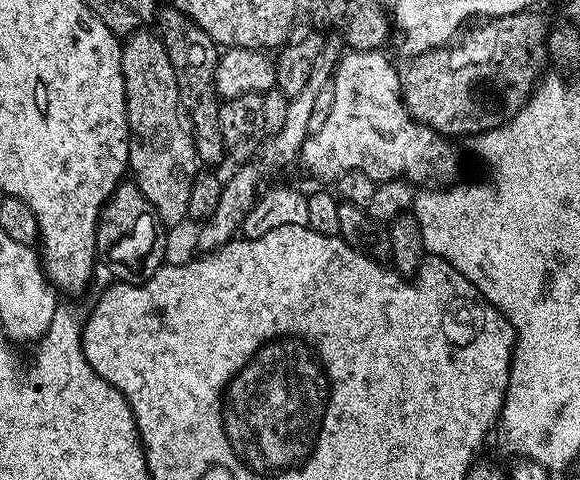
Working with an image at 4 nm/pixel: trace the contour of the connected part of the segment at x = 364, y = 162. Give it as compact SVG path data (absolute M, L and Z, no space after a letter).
M381 49L344 52L332 77L331 114L323 129L305 140L300 165L315 178L329 181L348 171L362 171L378 185L389 179L408 179L414 185L452 184L461 167L456 149L446 136L412 118L402 98L402 76L385 53Z

